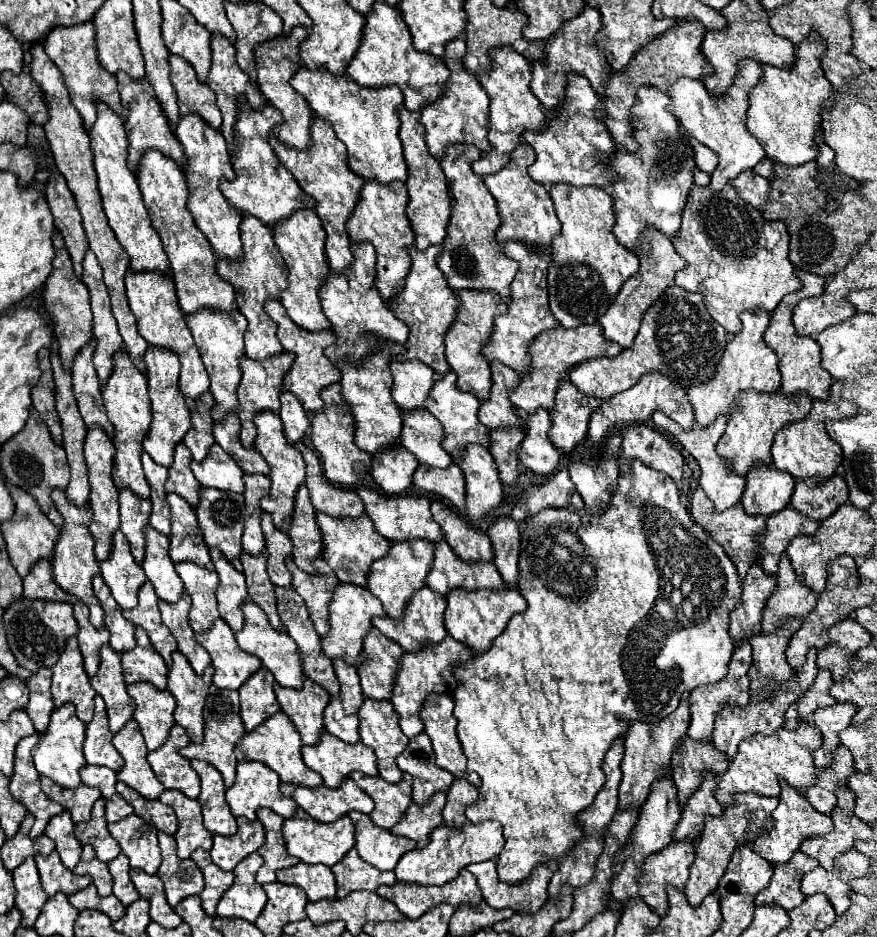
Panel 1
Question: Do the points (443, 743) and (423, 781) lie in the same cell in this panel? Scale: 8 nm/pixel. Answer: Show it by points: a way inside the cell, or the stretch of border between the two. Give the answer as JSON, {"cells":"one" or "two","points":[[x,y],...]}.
{"cells":"two","points":[[424,731],[430,737],[435,754],[435,763],[440,768],[445,768],[446,770],[448,770],[448,772],[451,772],[455,777]]}

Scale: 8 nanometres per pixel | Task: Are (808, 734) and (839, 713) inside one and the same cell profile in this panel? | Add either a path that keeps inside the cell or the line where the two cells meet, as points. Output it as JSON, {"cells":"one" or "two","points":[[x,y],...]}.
{"cells":"two","points":[[811,721],[816,723],[822,735],[822,745],[819,745],[819,748],[816,748],[812,754],[814,766],[817,769]]}

